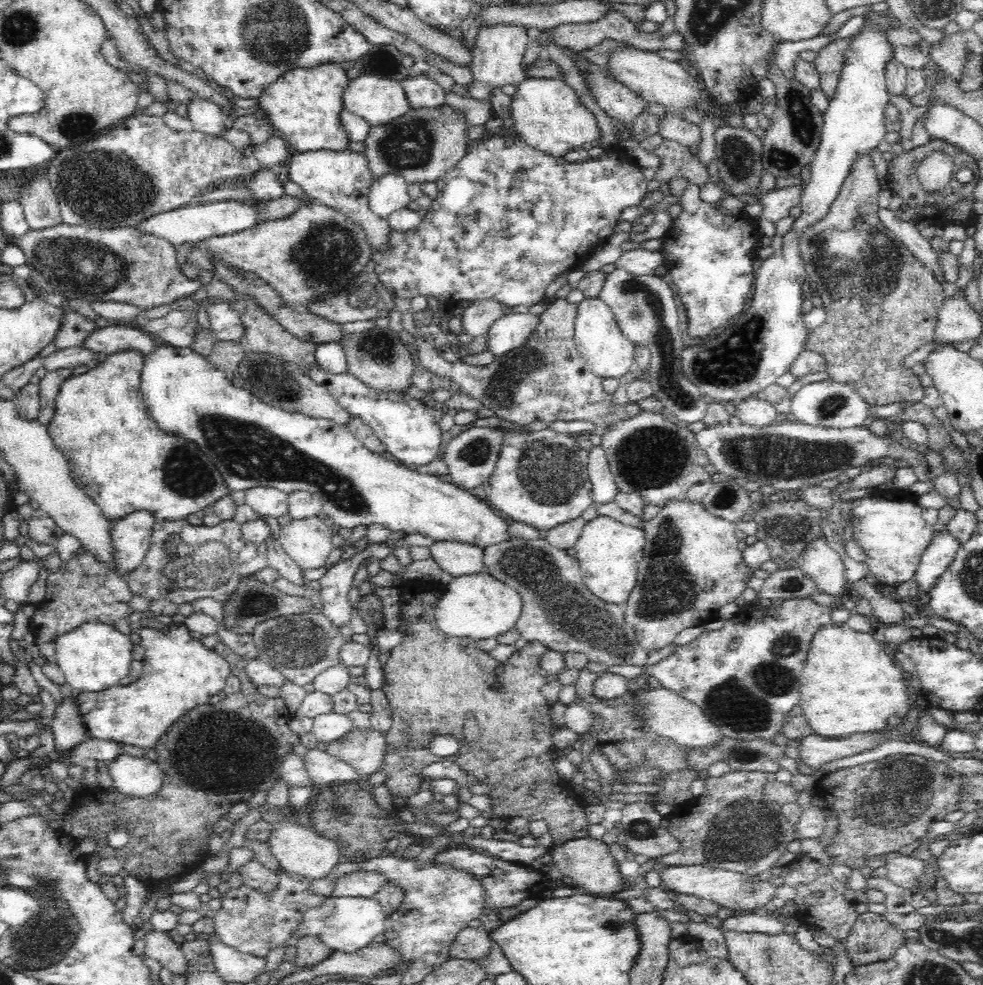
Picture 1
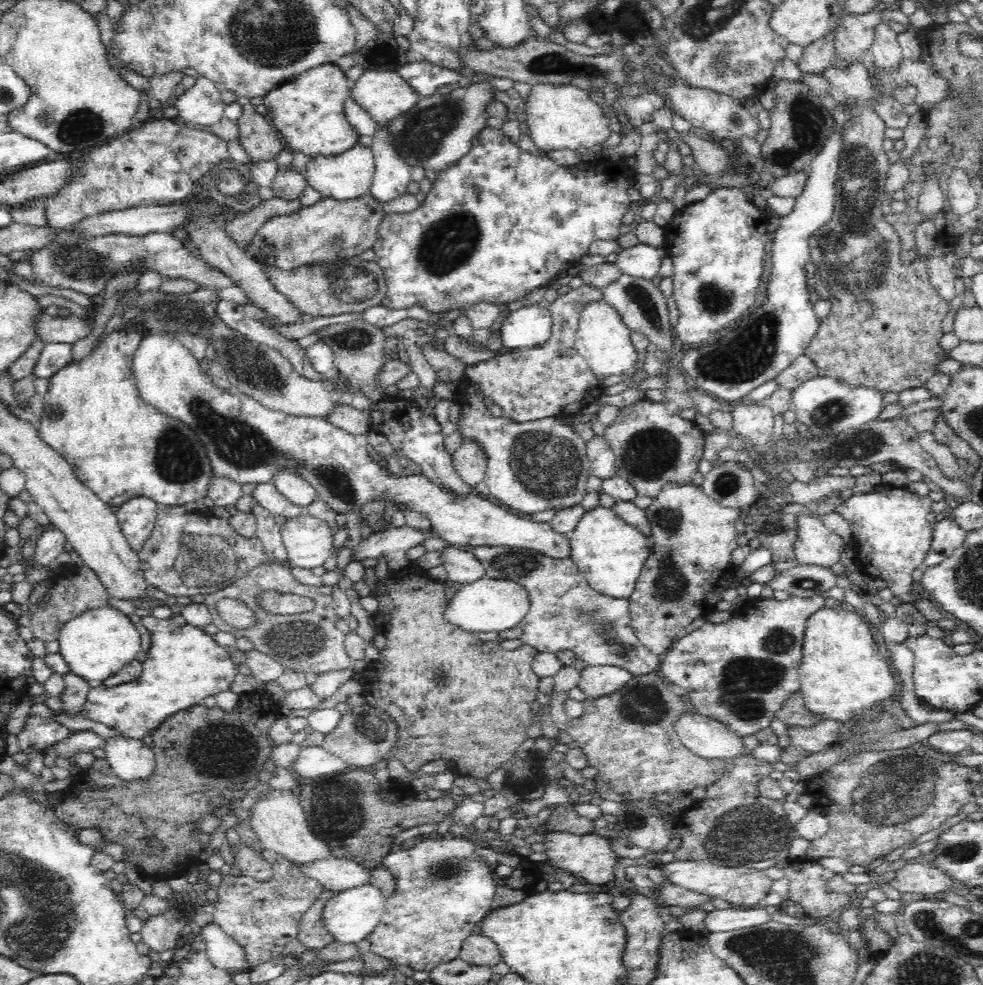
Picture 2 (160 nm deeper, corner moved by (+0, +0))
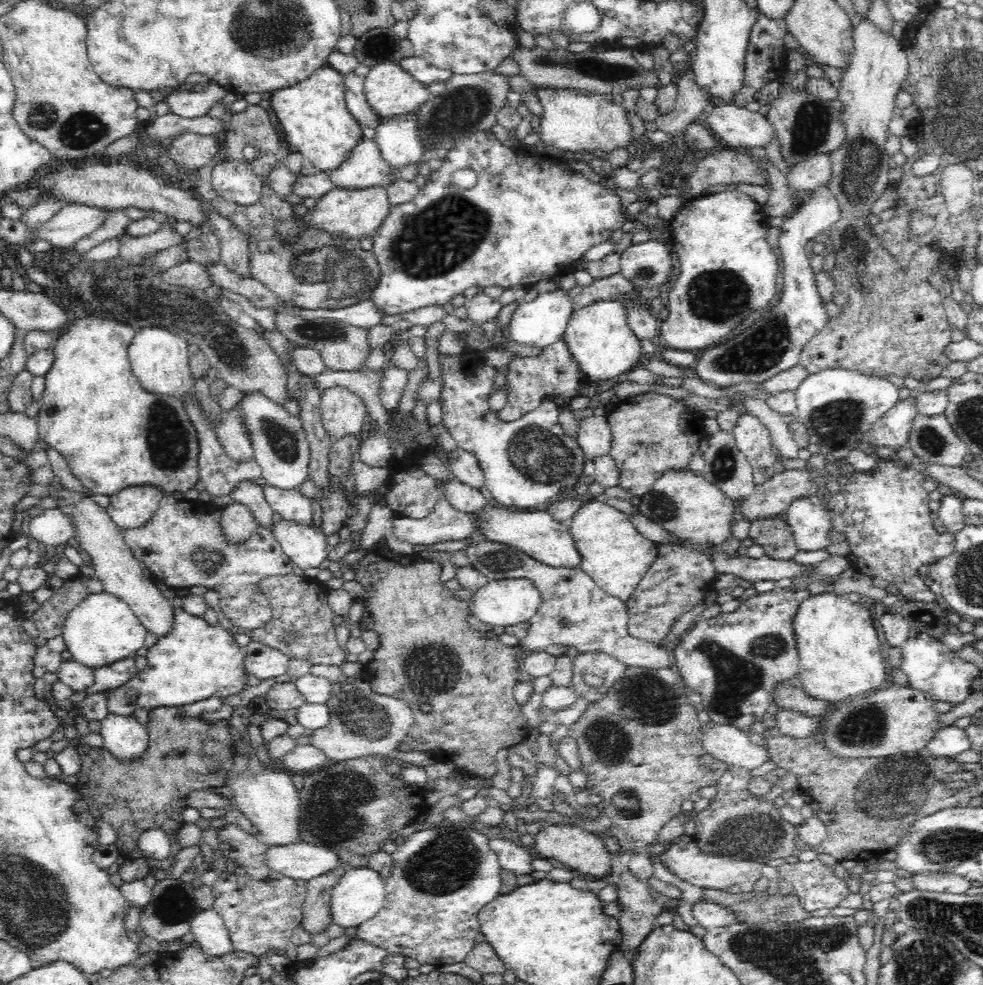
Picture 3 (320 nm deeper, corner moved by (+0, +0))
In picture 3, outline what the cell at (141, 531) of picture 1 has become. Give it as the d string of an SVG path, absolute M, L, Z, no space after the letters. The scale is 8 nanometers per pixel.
M136 486L110 497L106 509L120 528L135 530L154 518L163 496L163 492L153 486Z

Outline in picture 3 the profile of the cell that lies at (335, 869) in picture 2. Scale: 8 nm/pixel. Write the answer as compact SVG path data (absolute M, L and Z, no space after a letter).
M306 842L290 846L270 846L267 848L266 861L272 871L307 881L316 876L330 874L334 872L334 868L344 871L351 868L333 850Z

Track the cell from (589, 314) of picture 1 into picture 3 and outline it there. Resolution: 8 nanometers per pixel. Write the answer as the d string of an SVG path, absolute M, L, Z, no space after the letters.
M617 300L594 302L572 314L563 336L572 355L582 365L586 378L595 383L610 383L624 378L642 358L640 340L627 323L626 309Z

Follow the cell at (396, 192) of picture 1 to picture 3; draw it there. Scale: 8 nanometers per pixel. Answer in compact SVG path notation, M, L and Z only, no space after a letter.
M417 110L402 116L389 119L379 117L374 141L378 145L382 161L390 167L390 178L380 187L388 189L396 180L404 177L403 169L408 164L414 164L424 155L422 139L418 137L418 125L413 120Z

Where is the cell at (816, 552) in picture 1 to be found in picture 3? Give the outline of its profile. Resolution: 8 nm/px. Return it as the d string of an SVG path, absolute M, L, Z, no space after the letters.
M812 499L794 500L783 513L783 517L792 529L798 550L818 552L834 544L830 538L833 529L830 511Z

